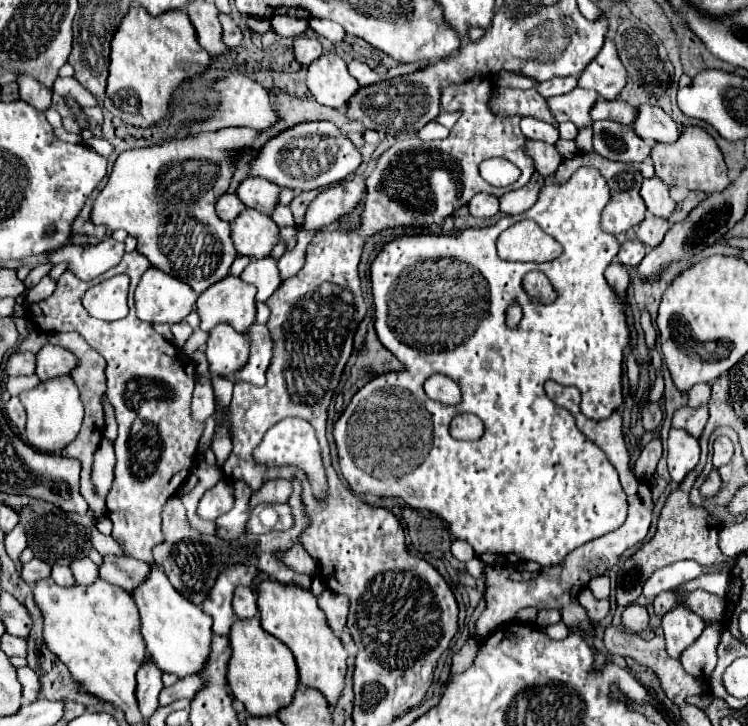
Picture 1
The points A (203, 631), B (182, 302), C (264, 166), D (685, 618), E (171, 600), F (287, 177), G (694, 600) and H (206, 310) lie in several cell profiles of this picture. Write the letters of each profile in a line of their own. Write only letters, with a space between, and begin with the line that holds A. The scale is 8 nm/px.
A E
B
C F
D
G
H

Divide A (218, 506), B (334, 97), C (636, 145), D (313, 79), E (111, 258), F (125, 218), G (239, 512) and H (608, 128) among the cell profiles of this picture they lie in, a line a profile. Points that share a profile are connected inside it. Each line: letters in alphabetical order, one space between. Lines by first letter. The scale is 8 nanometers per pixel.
A
B D
C H
E
F
G

